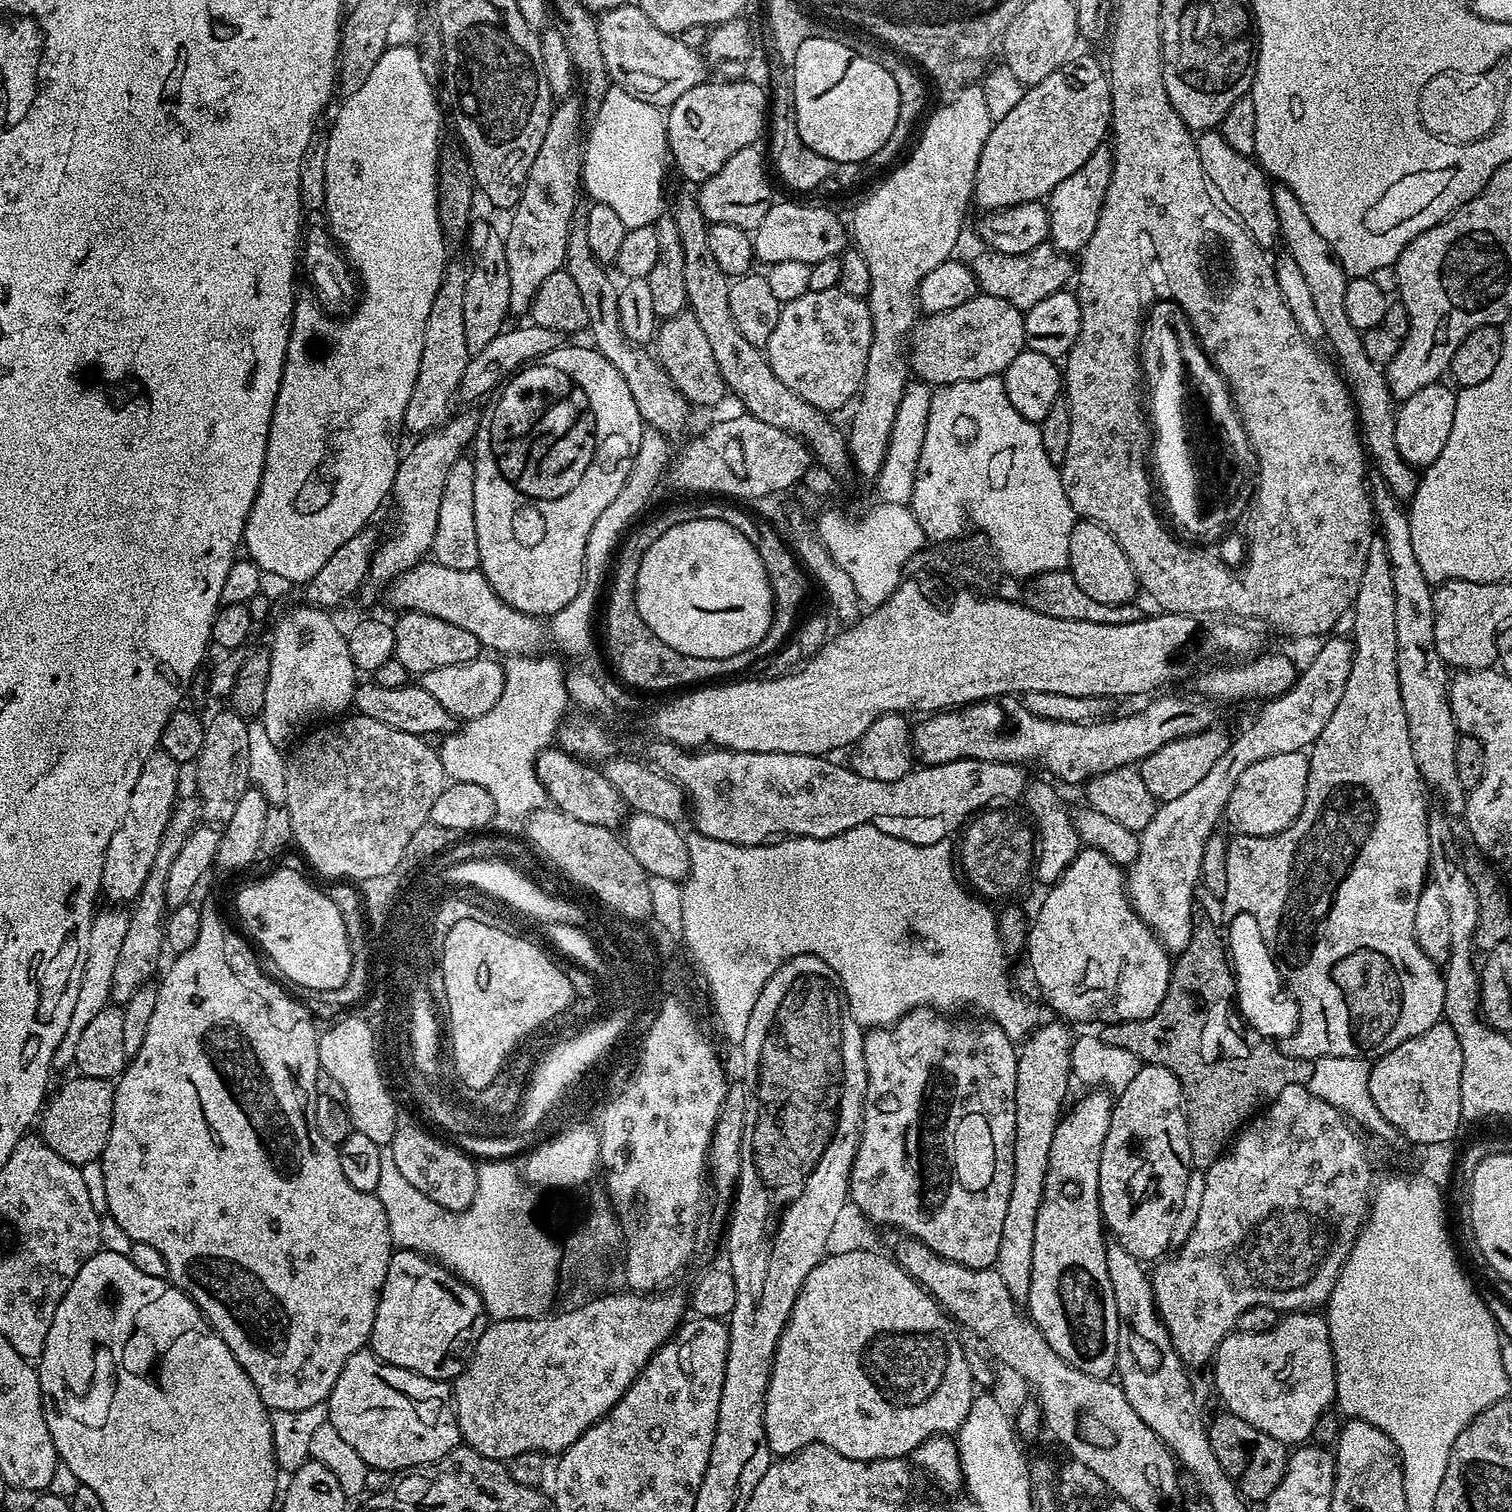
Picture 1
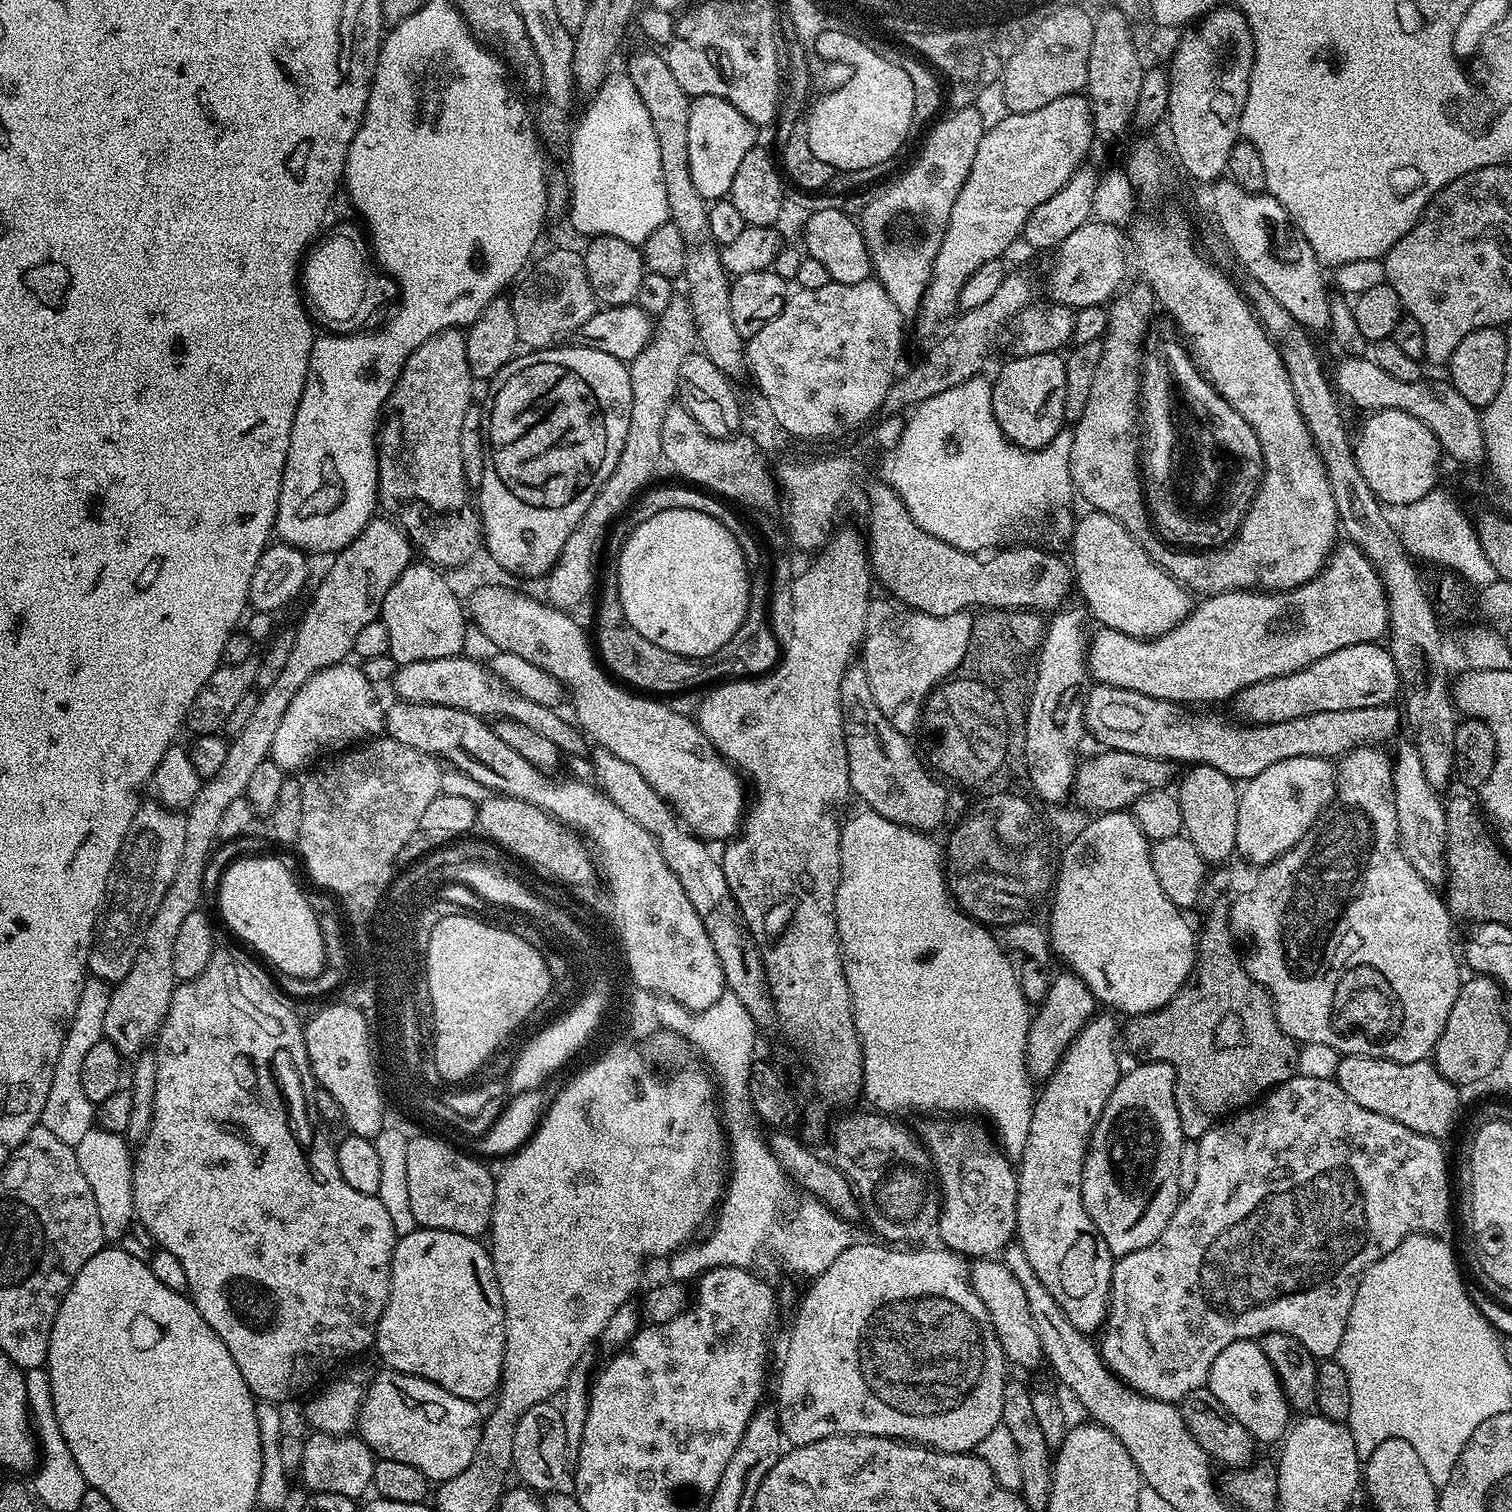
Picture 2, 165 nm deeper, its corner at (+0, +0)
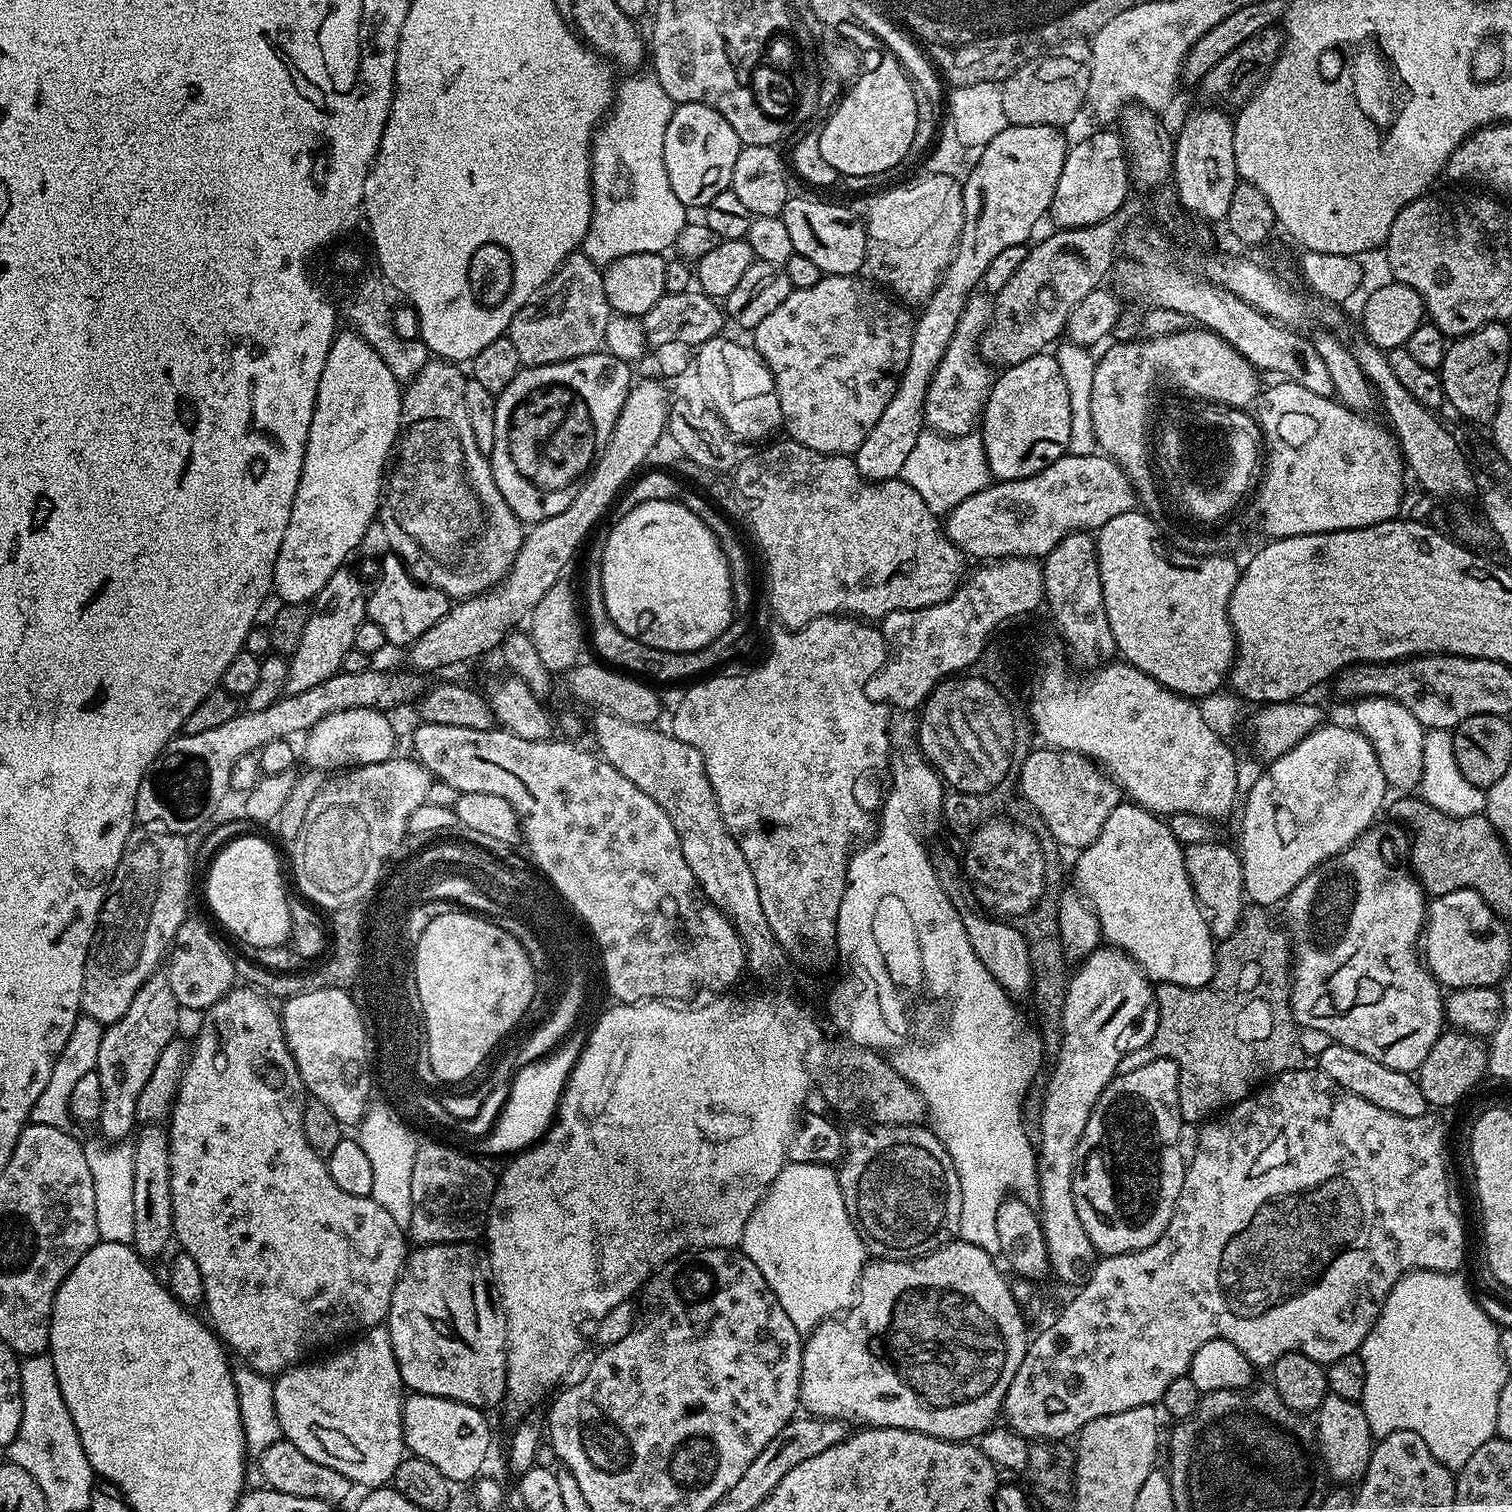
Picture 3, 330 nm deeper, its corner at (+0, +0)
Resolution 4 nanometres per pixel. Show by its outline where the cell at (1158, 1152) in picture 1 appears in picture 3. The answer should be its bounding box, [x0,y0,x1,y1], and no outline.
[1072,1058,1186,1257]

